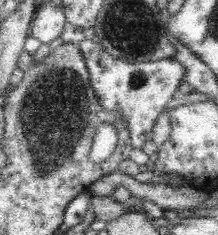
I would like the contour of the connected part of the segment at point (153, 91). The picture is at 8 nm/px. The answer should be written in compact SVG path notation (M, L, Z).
M90 37L78 43L90 73L90 84L101 98L105 110L116 113L129 122L133 147L143 147L153 135L153 125L163 112L165 105L175 97L179 85L187 73L187 68L176 58L147 60L146 62L127 63L111 56L101 43L93 42Z

